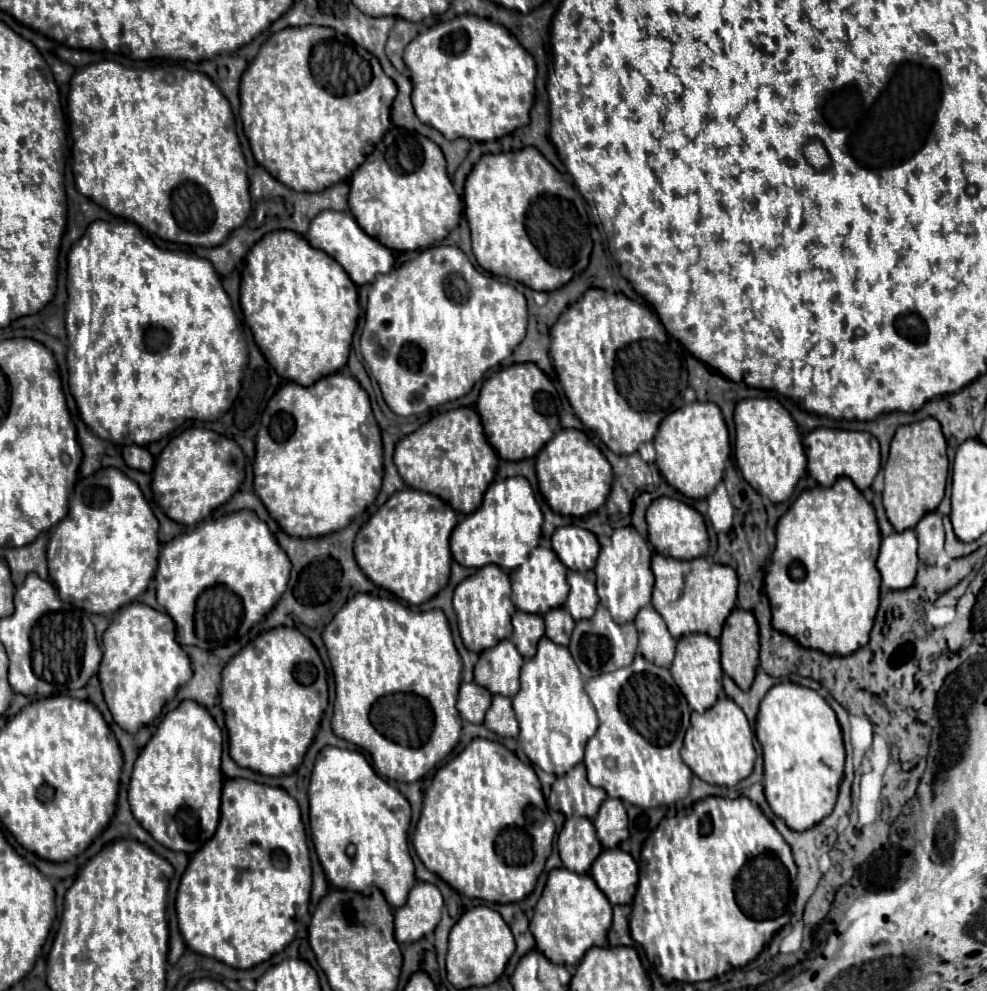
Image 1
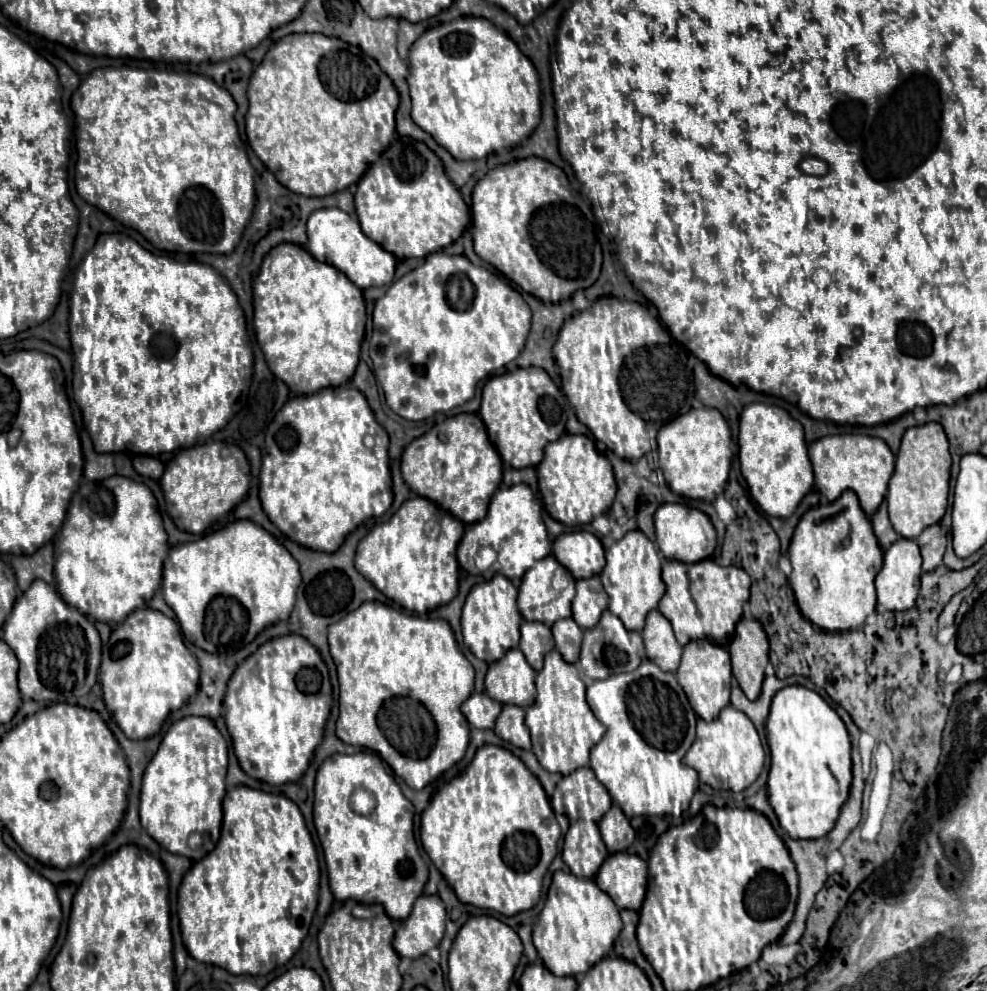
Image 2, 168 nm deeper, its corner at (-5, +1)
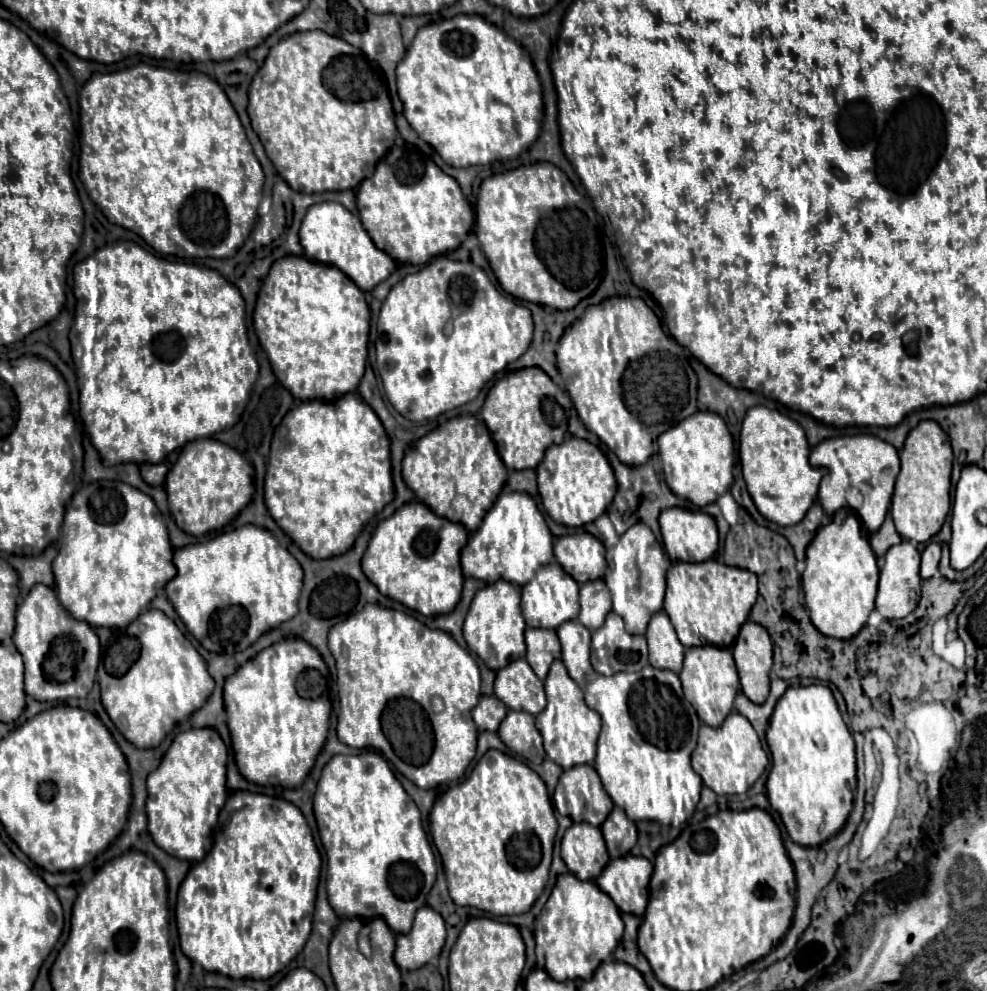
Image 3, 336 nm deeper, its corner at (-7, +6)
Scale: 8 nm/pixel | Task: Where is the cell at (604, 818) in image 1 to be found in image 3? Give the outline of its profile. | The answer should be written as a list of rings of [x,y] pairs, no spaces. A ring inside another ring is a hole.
[[[618,806],[600,826],[610,858],[620,858],[620,854],[628,854],[630,848],[636,844],[636,824],[626,818],[624,810]]]

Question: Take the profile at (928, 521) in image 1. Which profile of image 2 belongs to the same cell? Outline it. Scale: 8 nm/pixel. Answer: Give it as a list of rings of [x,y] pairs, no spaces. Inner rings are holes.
[[[930,525],[918,537],[918,545],[922,551],[922,571],[928,573],[942,563],[942,555],[946,549],[946,535],[940,525]]]

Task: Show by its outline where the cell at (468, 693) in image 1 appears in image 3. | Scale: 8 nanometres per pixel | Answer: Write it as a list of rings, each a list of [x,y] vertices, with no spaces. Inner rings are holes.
[[[482,696],[478,706],[472,710],[472,719],[480,730],[496,732],[508,708],[496,696]]]

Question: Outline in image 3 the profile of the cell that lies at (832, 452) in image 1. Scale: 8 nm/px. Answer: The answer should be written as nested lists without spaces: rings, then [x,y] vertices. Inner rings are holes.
[[[856,434],[856,436],[836,436],[826,438],[810,452],[810,464],[816,468],[824,468],[828,474],[822,474],[818,502],[824,506],[828,516],[832,516],[840,506],[846,504],[846,490],[850,486],[858,488],[864,496],[864,504],[860,506],[858,516],[862,518],[868,532],[876,532],[890,508],[890,496],[894,492],[894,482],[900,472],[900,458],[892,444],[870,436],[870,434]]]

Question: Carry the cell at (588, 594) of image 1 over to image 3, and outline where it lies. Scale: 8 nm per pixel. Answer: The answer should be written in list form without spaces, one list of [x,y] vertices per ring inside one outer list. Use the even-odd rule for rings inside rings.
[[[602,580],[584,582],[580,586],[580,616],[578,616],[578,620],[588,630],[600,628],[610,610],[612,610],[612,598]]]

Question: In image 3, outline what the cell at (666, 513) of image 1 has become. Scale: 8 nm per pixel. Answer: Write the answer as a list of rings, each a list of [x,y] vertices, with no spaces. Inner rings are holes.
[[[666,508],[660,512],[660,528],[662,528],[662,542],[664,550],[670,556],[670,560],[682,560],[682,562],[704,562],[714,556],[718,550],[718,530],[712,516],[704,512],[692,512],[684,508]]]

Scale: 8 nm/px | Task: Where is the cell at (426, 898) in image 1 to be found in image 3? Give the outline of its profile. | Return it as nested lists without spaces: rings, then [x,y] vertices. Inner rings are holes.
[[[426,904],[416,912],[412,930],[396,936],[394,960],[398,968],[416,970],[430,962],[430,958],[440,954],[444,940],[446,940],[444,918],[432,906]]]

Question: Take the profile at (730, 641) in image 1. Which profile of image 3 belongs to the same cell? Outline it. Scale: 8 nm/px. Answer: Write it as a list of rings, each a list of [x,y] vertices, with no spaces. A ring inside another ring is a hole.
[[[752,620],[744,622],[732,654],[744,694],[752,702],[762,704],[768,696],[768,672],[772,668],[772,640],[766,628]]]

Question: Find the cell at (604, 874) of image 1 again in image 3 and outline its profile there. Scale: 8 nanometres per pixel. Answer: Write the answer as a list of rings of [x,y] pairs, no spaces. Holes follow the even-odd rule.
[[[626,854],[610,860],[596,884],[606,892],[622,912],[642,916],[648,902],[648,882],[652,874],[652,862],[644,856]]]

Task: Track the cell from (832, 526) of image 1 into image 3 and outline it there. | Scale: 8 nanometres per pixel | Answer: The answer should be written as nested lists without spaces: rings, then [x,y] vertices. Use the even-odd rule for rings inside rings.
[[[840,508],[806,548],[806,568],[802,572],[802,590],[812,624],[832,638],[852,638],[866,624],[874,610],[878,584],[878,562],[868,542],[868,530],[854,508]]]

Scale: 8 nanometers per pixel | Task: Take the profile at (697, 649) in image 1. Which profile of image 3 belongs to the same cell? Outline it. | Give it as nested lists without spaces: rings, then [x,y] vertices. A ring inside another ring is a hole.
[[[692,646],[684,654],[684,668],[680,670],[680,682],[684,688],[684,698],[692,702],[700,720],[708,726],[720,726],[724,718],[734,710],[734,698],[738,694],[740,682],[734,666],[732,652],[718,646]]]

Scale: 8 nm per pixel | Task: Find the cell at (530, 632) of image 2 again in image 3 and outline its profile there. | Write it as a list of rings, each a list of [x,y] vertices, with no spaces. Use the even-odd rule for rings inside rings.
[[[526,628],[526,662],[532,666],[538,678],[546,678],[548,666],[554,658],[560,658],[560,642],[554,630]]]

